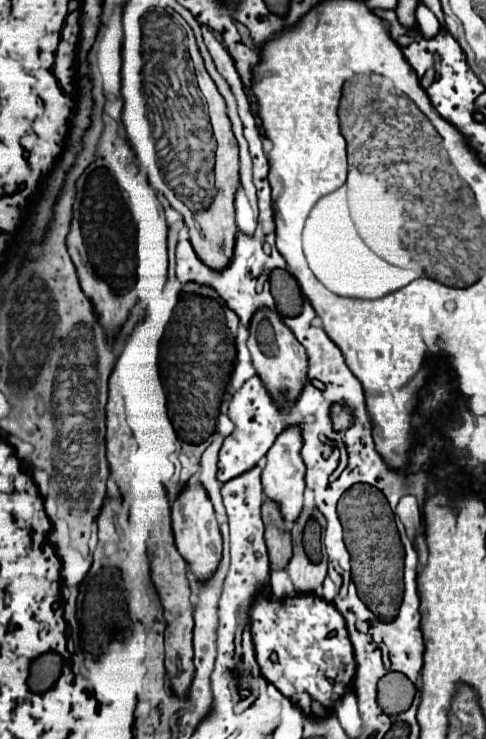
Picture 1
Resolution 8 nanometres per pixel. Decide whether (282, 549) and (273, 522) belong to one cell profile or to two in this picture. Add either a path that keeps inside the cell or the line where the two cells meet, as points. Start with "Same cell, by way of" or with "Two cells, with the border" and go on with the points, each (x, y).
Same cell, by way of (276, 536)

